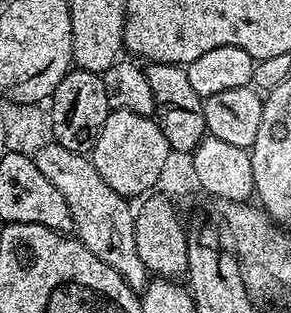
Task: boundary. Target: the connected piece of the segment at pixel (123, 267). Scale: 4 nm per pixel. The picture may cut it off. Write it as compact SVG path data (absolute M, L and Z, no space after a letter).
M48 143L40 147L32 155L35 167L51 179L55 191L67 199L67 207L71 211L71 219L75 226L76 236L103 263L107 263L135 291L144 290L147 284L147 270L139 259L139 251L135 251L134 210L126 198L119 196L107 183L103 183L103 175L95 171L92 160L86 154L72 153L67 147L56 143Z

